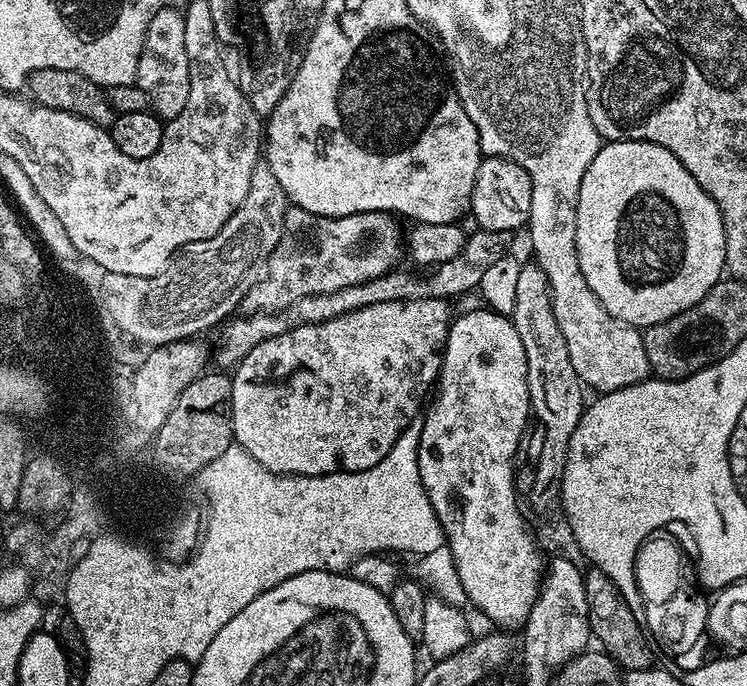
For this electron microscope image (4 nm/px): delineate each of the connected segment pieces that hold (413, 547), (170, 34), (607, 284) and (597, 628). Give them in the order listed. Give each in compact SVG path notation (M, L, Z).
M417 431L407 432L404 439L395 443L390 454L382 458L382 463L374 469L366 469L361 472L331 472L329 476L275 476L266 471L254 458L248 460L248 484L236 484L236 476L232 476L232 468L210 468L208 465L193 477L190 490L192 500L204 506L206 516L206 536L204 536L204 548L208 548L208 564L212 564L212 576L220 580L220 596L228 592L228 588L248 588L248 600L254 602L258 594L286 582L286 578L297 576L303 572L340 572L347 569L349 565L359 556L369 554L391 554L390 552L413 552L416 558L424 557L432 550L438 549L446 544L444 528L440 524L438 514L434 512L434 506L430 506L430 498L422 486L422 478L418 474L418 442L420 441Z
M159 8L150 18L138 58L135 84L146 90L151 109L165 122L182 114L182 110L186 110L186 98L190 98L190 62L186 58L185 19L185 13L180 13L176 8Z
M614 140L598 150L582 178L576 207L576 253L586 286L614 318L646 329L682 310L690 310L722 279L726 269L724 219L710 194L694 182L694 174L657 144Z
M595 566L589 567L584 572L584 585L588 595L588 627L595 643L597 640L600 643L597 645L609 654L621 669L635 670L651 667L654 662L654 653L652 645L648 642L648 635L642 630L638 618L634 618L634 610L630 610L627 600L624 599L624 595L618 590L618 586L614 586L612 579Z

